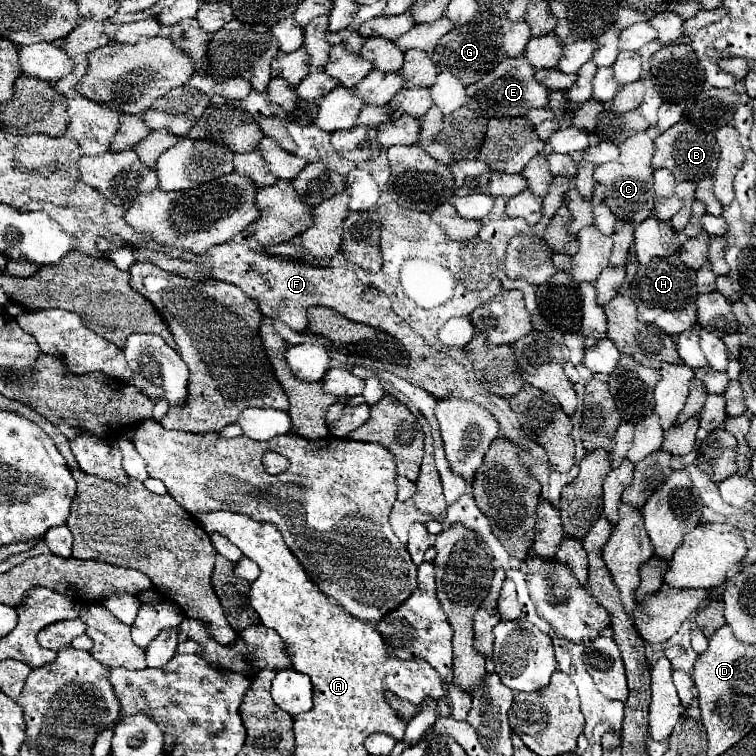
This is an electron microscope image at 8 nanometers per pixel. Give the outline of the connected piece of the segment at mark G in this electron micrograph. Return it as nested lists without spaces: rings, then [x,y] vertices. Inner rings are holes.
[[[479,11],[471,23],[451,29],[449,35],[445,35],[437,43],[433,51],[433,61],[441,71],[451,69],[465,85],[471,85],[477,83],[483,75],[487,75],[505,57],[523,55],[529,39],[531,39],[531,27],[525,21],[509,21],[507,15]]]

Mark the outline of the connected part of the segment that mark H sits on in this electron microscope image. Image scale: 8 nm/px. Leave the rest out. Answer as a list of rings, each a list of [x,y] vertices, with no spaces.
[[[677,255],[653,259],[651,263],[639,267],[629,293],[637,305],[637,317],[641,323],[651,323],[661,327],[669,335],[679,335],[681,331],[691,329],[697,323],[697,283],[695,271],[689,269]]]

